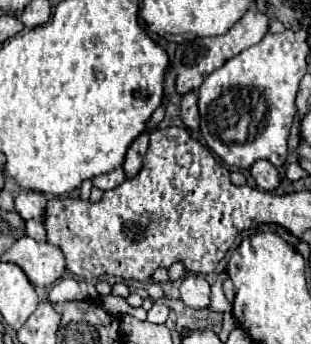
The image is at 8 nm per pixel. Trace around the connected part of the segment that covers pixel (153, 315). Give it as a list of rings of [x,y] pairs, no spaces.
[[[156,300],[154,306],[148,310],[148,322],[152,322],[152,324],[164,324],[168,320],[168,312],[170,312],[168,304],[164,300]]]

